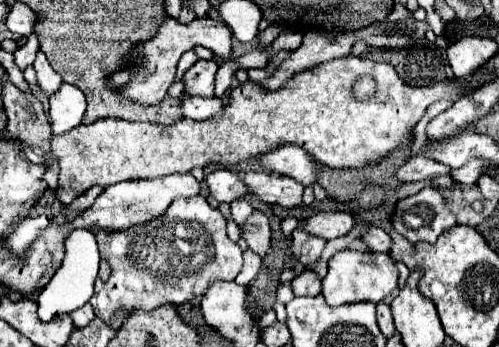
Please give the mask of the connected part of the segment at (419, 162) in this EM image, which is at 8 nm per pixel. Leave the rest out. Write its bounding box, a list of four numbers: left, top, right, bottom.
[395,154,449,182]

